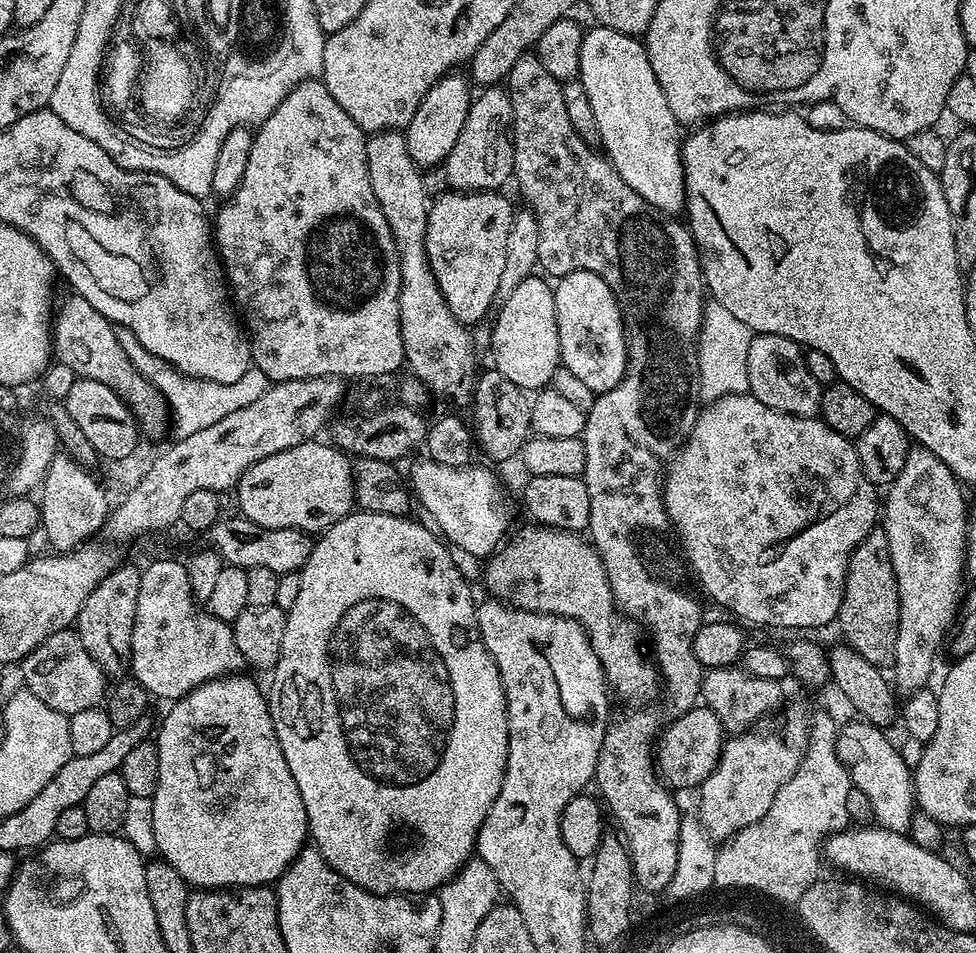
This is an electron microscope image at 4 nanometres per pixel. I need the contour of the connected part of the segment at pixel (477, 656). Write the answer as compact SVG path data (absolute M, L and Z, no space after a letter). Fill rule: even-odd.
M353 510L347 516L342 517L325 528L322 535L313 543L312 553L304 567L300 569L302 587L298 594L298 602L286 618L286 634L282 634L282 654L278 658L272 676L272 692L270 688L270 707L272 709L272 721L274 730L278 734L278 742L282 746L282 754L286 754L286 766L290 766L290 774L294 774L294 782L298 782L298 794L302 794L302 806L306 806L306 818L308 819L308 835L311 843L326 858L326 862L342 878L354 882L359 888L365 888L367 892L376 892L379 896L390 896L393 894L432 894L441 886L448 883L460 867L473 855L476 846L476 835L490 810L494 806L494 798L498 798L498 790L504 781L504 771L508 765L508 703L502 686L502 678L498 674L498 666L494 658L486 650L486 646L480 637L478 622L476 621L476 604L472 600L472 592L469 581L454 566L454 558L449 545L427 523L419 524L408 516L395 516L394 514L374 514L373 512L362 512Z

